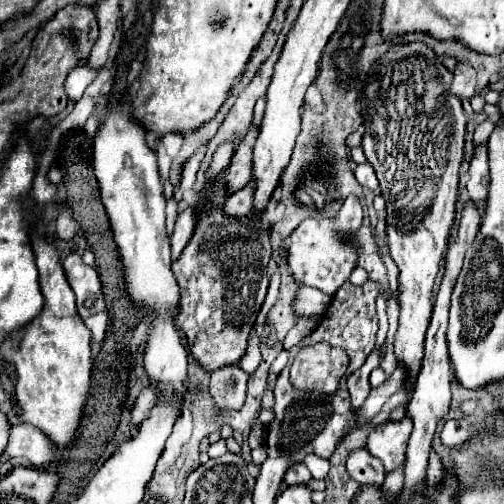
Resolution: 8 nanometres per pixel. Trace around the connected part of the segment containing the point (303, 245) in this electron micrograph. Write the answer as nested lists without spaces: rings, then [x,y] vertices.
[[[349,196],[341,208],[341,212],[331,220],[305,220],[295,228],[295,232],[289,238],[289,268],[295,276],[295,280],[303,286],[315,286],[323,290],[325,294],[333,296],[337,288],[349,278],[349,274],[355,268],[359,246],[349,244],[345,240],[345,232],[351,232],[361,226],[363,214],[361,204],[357,196]]]

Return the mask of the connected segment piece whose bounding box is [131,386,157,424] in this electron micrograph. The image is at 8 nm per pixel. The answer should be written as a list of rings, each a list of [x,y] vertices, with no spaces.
[[[151,386],[143,388],[131,408],[131,422],[133,424],[139,424],[141,420],[145,420],[145,416],[149,416],[149,408],[153,408],[153,400],[157,400],[157,396],[153,396],[153,388]]]

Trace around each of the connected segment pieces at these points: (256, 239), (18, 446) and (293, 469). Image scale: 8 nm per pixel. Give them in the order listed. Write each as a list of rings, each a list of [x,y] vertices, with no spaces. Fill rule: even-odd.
[[[223,178],[209,190],[207,206],[201,210],[197,230],[191,238],[191,242],[185,246],[183,254],[179,260],[173,262],[173,274],[177,276],[179,288],[181,288],[181,310],[177,316],[177,326],[185,332],[187,336],[187,348],[193,358],[201,362],[201,366],[207,372],[213,372],[225,364],[233,364],[243,358],[245,346],[247,346],[247,336],[251,332],[251,326],[259,314],[259,308],[265,300],[267,294],[267,262],[271,258],[271,242],[267,236],[267,230],[263,228],[261,216],[249,216],[243,218],[227,218],[223,214],[223,204],[225,204],[225,184]]]
[[[15,424],[9,436],[9,448],[5,448],[3,456],[25,458],[29,464],[37,468],[45,468],[57,458],[59,448],[47,438],[45,432],[33,428],[31,424]]]
[[[303,462],[289,466],[289,470],[285,472],[283,480],[291,486],[291,484],[307,484],[311,480],[311,472],[307,470],[307,466]]]

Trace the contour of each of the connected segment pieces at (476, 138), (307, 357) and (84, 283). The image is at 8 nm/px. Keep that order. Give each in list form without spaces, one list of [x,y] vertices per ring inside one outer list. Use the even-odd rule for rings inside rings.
[[[491,120],[481,122],[481,124],[475,128],[475,132],[473,132],[473,146],[485,144],[485,142],[489,140],[489,134],[493,132],[493,128],[495,128],[495,124],[493,124]]]
[[[327,342],[303,346],[291,366],[291,382],[301,390],[319,390],[333,394],[341,376],[346,374],[349,358],[339,347]]]
[[[67,256],[63,260],[67,280],[77,296],[77,310],[81,318],[87,318],[89,314],[97,314],[105,308],[103,294],[101,294],[101,280],[95,268],[83,264],[81,256]]]

